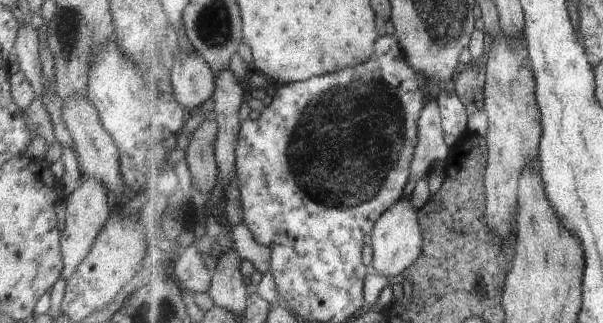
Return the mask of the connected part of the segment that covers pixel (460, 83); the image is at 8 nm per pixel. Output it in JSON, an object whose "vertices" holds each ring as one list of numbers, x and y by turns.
{"vertices":[[475,63,462,67,458,72,452,86,466,103,470,116,485,110,487,98,485,86,487,85,488,66,479,66]]}

